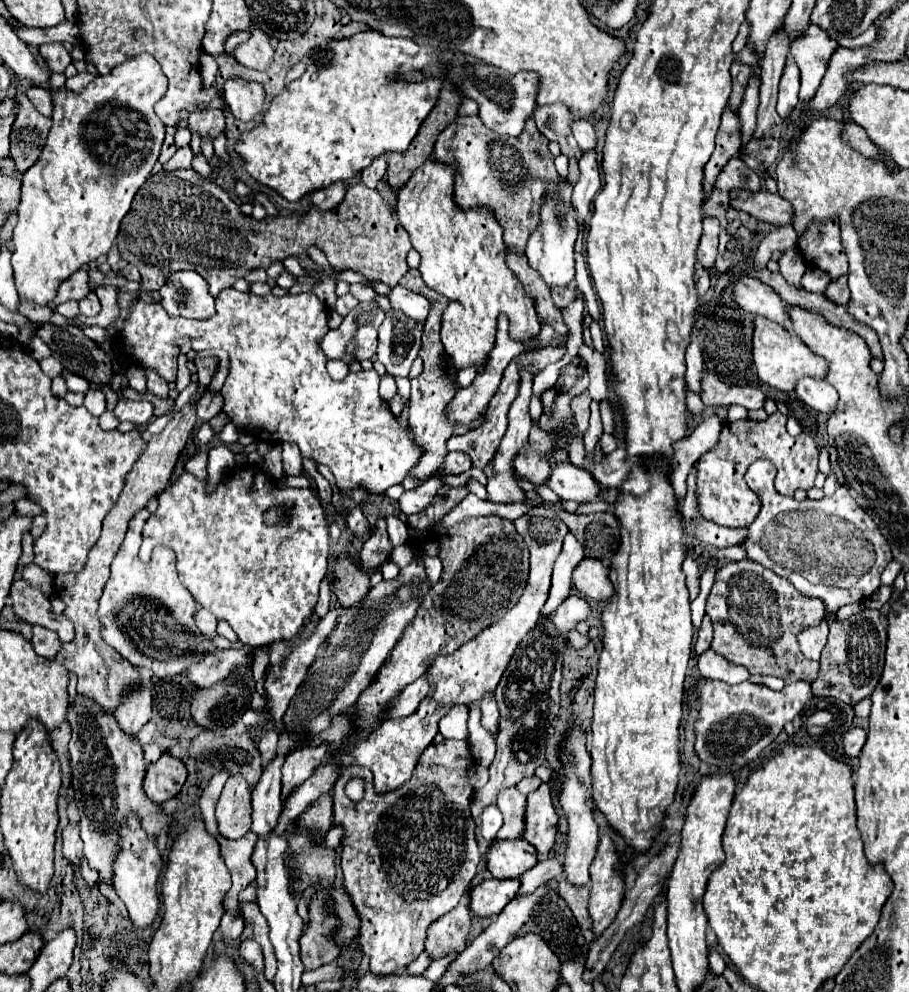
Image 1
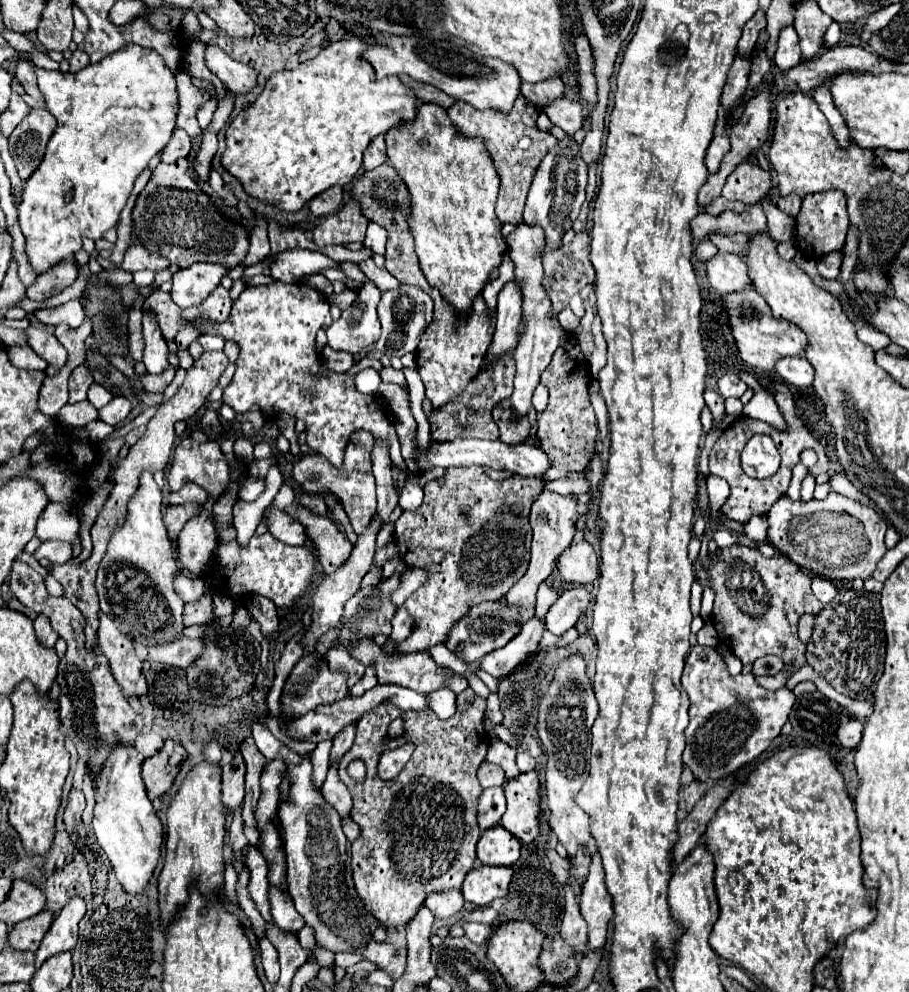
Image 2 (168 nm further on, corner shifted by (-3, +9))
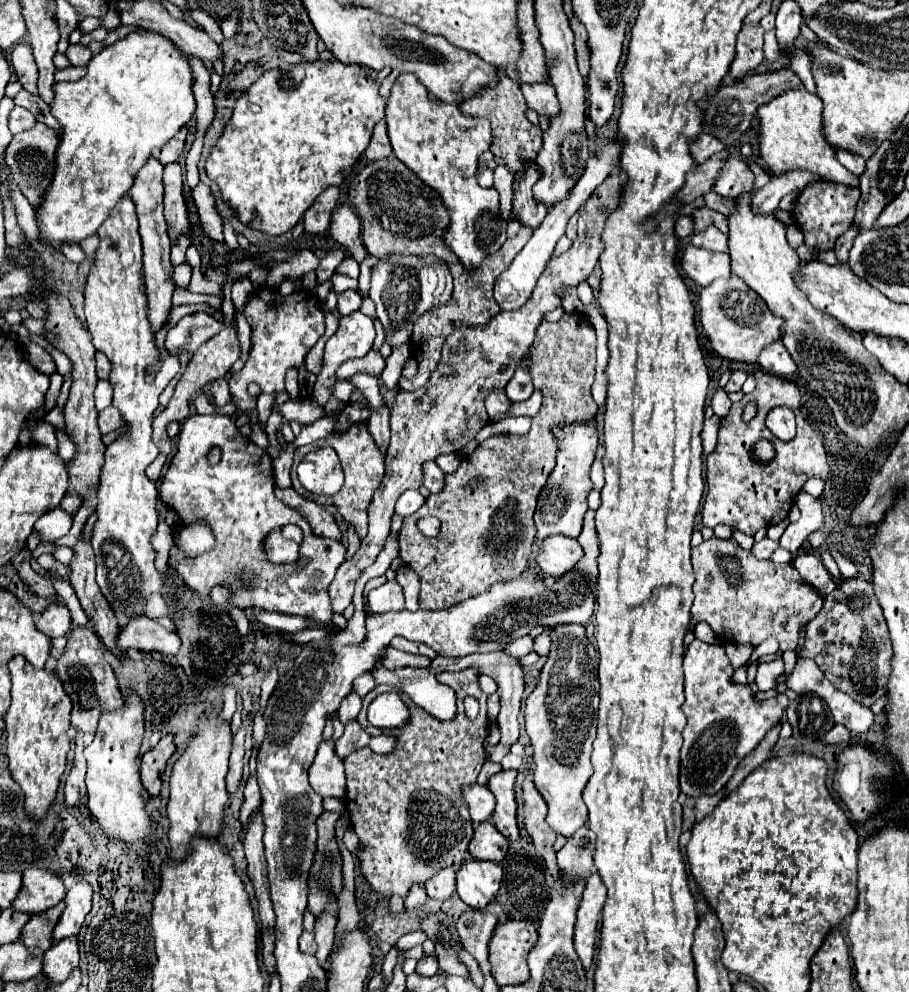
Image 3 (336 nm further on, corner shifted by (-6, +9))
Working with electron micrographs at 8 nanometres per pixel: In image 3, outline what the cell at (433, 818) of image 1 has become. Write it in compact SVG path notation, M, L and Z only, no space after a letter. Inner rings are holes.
M468 667L464 671L458 673L438 673L436 679L440 683L448 683L446 675L456 675L456 695L458 695L458 715L448 721L436 721L434 717L430 717L424 709L420 709L416 703L412 703L408 699L406 693L400 693L400 689L396 691L396 687L388 687L388 685L378 685L374 687L364 699L362 699L362 709L358 715L358 723L370 733L370 735L392 735L396 737L396 747L392 749L392 753L388 755L376 755L370 747L362 747L356 749L354 753L350 753L348 757L344 757L344 773L346 773L346 809L350 813L352 819L352 829L356 831L360 843L364 845L364 849L360 849L358 859L360 859L360 867L364 877L368 879L368 883L386 895L400 895L406 897L408 889L412 883L424 883L428 877L432 877L434 873L438 873L440 869L454 865L460 867L462 859L464 859L464 851L468 851L468 843L472 839L474 833L474 825L468 813L468 805L462 799L462 787L464 785L472 785L476 783L476 777L486 761L486 751L484 751L484 737L488 733L488 715L486 715L486 695L482 693L480 685L478 685L478 675L480 671ZM384 691L396 691L402 701L408 705L410 709L410 723L404 729L386 729L380 731L378 727L368 725L366 719L366 711L368 711L368 703L384 693ZM466 697L476 697L480 703L480 713L474 721L470 721L464 713L464 705L462 701Z

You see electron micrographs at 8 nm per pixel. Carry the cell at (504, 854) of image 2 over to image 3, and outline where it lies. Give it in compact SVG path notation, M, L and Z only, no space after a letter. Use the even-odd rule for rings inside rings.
M484 821L482 825L478 825L474 829L474 835L472 835L468 849L474 859L500 863L506 857L508 839L502 833L498 833L498 829L492 823Z

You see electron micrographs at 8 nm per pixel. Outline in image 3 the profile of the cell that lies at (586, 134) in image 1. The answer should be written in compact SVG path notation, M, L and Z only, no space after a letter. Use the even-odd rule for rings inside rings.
M550 83L544 85L520 85L522 87L522 95L526 97L526 103L530 109L534 109L538 115L558 115L560 105L556 99L556 91Z

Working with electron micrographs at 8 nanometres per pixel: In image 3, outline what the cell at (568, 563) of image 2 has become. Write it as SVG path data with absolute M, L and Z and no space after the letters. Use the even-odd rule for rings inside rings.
M552 535L544 539L536 563L544 573L560 577L572 571L574 565L580 561L580 557L582 557L582 547L578 545L576 539L564 535Z

